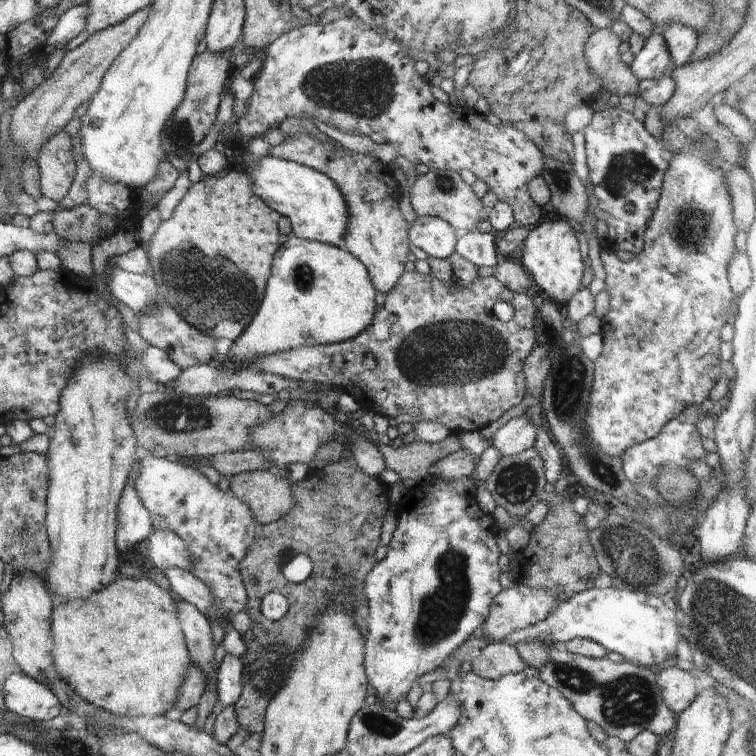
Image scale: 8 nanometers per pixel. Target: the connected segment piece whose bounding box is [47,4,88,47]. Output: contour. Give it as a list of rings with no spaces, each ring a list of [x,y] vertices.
[[[88,4],[74,6],[67,10],[52,29],[47,41],[52,44],[52,47],[67,44],[86,28],[86,16],[88,16]]]

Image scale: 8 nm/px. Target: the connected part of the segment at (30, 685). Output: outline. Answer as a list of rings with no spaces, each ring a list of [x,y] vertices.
[[[22,671],[14,672],[3,684],[5,710],[31,721],[52,720],[63,714],[58,697],[43,682]]]

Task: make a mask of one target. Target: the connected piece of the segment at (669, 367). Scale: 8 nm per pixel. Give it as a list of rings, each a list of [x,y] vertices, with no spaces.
[[[692,140],[687,145],[682,146],[674,158],[670,160],[670,166],[664,174],[662,180],[663,192],[660,192],[658,199],[658,206],[650,218],[648,228],[644,232],[644,248],[640,254],[635,254],[630,262],[623,262],[614,255],[608,252],[600,252],[600,260],[604,265],[606,272],[605,291],[609,295],[609,310],[601,319],[601,326],[597,329],[603,336],[603,349],[593,362],[594,380],[592,380],[592,390],[590,390],[590,402],[588,402],[588,410],[586,410],[586,428],[588,428],[588,438],[606,454],[614,456],[614,458],[621,458],[625,450],[640,444],[645,440],[650,440],[658,436],[662,429],[670,420],[676,418],[688,406],[700,405],[706,398],[710,396],[712,388],[718,379],[721,377],[720,370],[720,330],[728,320],[728,308],[738,297],[731,289],[730,282],[727,276],[727,268],[732,260],[732,256],[737,252],[734,245],[734,238],[738,228],[734,224],[734,217],[732,214],[732,200],[730,200],[730,192],[726,186],[726,171],[727,167],[714,168],[708,164],[708,156],[712,143],[706,144],[704,140]]]

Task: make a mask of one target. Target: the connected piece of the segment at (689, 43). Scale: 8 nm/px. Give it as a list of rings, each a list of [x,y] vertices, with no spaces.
[[[680,22],[660,24],[655,28],[664,36],[674,66],[681,67],[690,63],[690,58],[696,50],[696,44],[698,44],[696,32],[690,26],[684,26]]]

